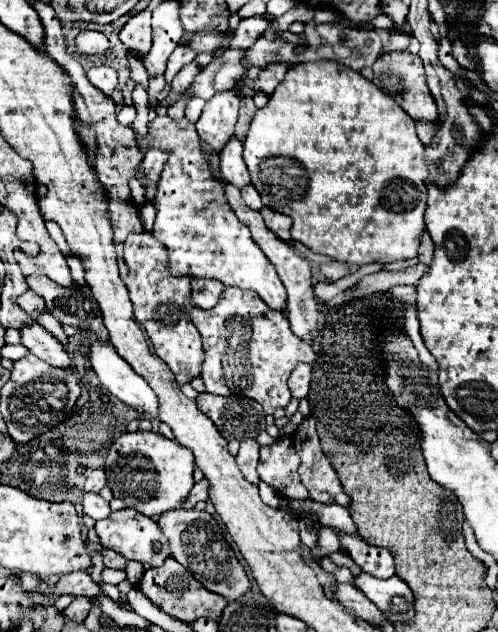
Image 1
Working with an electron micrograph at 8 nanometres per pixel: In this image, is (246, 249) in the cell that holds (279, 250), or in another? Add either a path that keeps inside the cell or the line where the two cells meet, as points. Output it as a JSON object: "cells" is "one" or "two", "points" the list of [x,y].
{"cells":"two","points":[[225,183],[229,205],[233,208],[235,215],[249,228],[253,241],[275,266],[285,286],[287,292],[285,312]]}

